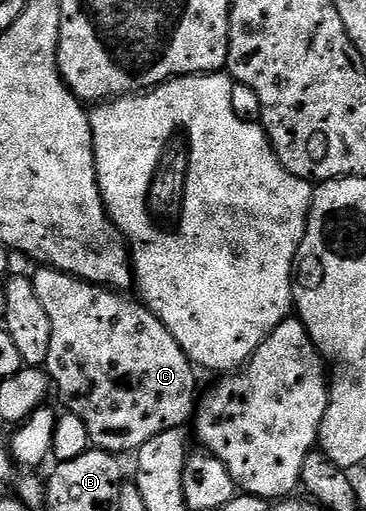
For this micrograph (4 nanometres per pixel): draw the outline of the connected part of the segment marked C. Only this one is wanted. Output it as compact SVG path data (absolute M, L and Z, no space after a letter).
M41 267L38 270L31 280L47 311L47 319L51 319L51 351L47 351L43 368L55 393L61 396L64 408L87 423L90 442L109 453L132 454L161 432L188 426L199 404L198 370L152 309L136 296L129 297L133 295L128 292L96 285L62 269Z

